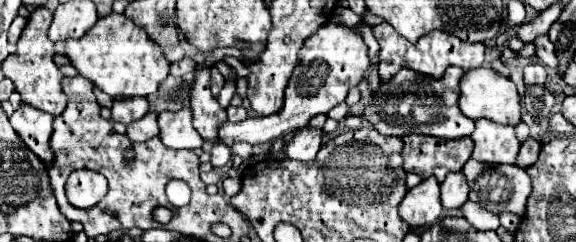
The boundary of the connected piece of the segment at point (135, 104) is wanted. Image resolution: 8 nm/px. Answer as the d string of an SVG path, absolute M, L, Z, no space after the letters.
M113 99L111 117L123 125L129 125L135 119L141 119L149 111L147 99Z

